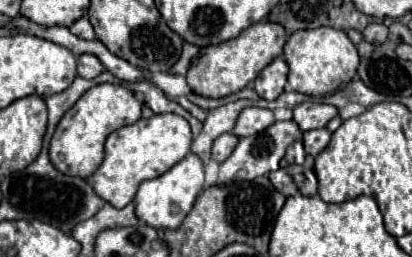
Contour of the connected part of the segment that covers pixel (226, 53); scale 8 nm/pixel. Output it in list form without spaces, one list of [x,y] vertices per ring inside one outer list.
[[[261,21],[251,25],[247,31],[243,31],[243,35],[229,39],[225,43],[219,45],[211,45],[207,47],[189,67],[187,73],[187,83],[191,85],[191,89],[203,97],[227,97],[231,93],[241,91],[243,87],[247,87],[251,81],[255,81],[255,77],[275,59],[283,53],[283,45],[287,41],[287,33],[285,27],[279,23],[271,23],[271,21]]]

